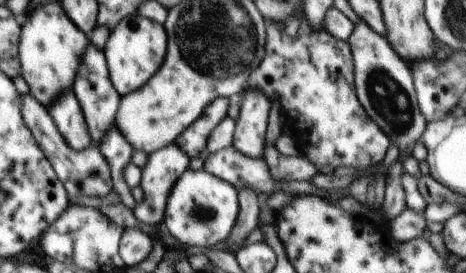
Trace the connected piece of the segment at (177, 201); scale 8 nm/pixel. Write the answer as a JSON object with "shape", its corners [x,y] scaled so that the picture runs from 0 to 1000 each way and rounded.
{"shape":[[[403,615],[373,674],[350,802],[350,835],[373,864],[391,897],[421,897],[421,905],[455,905],[464,890],[483,883],[506,817],[513,777],[509,692],[487,663],[448,637],[442,623],[412,626]]]}

